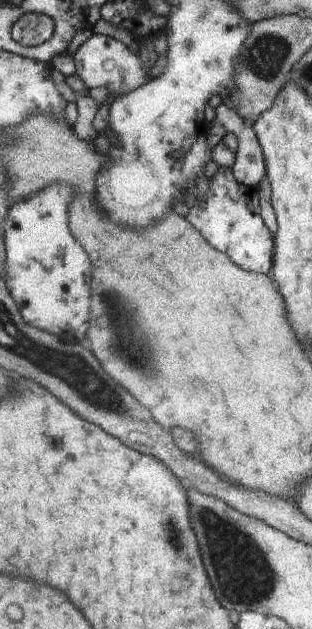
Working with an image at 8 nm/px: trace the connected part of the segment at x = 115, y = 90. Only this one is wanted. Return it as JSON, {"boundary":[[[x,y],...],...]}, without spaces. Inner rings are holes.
{"boundary":[[[94,33],[73,55],[76,66],[76,74],[83,80],[85,86],[91,88],[108,87],[111,96],[117,99],[133,92],[136,88],[147,84],[152,78],[149,77],[151,68],[143,66],[141,57],[131,52],[126,43],[108,35]]]}

